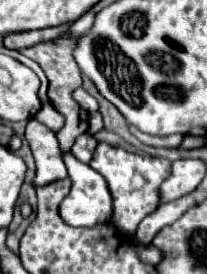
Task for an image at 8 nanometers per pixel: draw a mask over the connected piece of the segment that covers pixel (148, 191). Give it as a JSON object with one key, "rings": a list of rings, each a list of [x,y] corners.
{"rings":[[[100,142],[90,166],[96,172],[100,172],[104,176],[104,180],[108,182],[108,188],[110,188],[112,200],[114,200],[112,220],[116,222],[116,228],[122,234],[132,236],[136,232],[136,226],[140,224],[140,220],[158,208],[158,204],[160,204],[158,190],[160,190],[162,182],[170,176],[170,160],[152,158],[152,156],[138,156],[138,154],[126,152],[122,148]]]}

